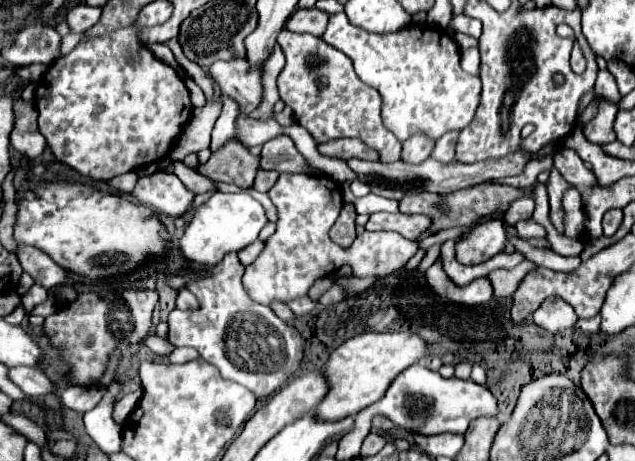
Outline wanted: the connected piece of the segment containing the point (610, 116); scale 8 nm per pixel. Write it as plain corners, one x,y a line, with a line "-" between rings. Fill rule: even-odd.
600,100
598,102
598,112
594,114
594,118
582,128
584,136
594,142
594,144
608,144
614,142
614,116
618,112
616,104
610,104
608,100

